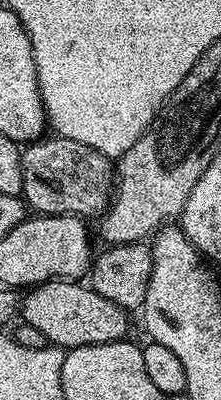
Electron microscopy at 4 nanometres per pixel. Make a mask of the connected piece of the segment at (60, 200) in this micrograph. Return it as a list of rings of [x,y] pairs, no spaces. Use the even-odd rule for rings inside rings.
[[[42,136],[36,142],[30,142],[21,151],[21,167],[23,168],[23,188],[20,197],[30,211],[42,214],[72,214],[89,220],[89,217],[100,216],[109,206],[113,193],[115,177],[114,163],[106,154],[101,154],[87,144],[79,144],[74,138],[60,136]]]

